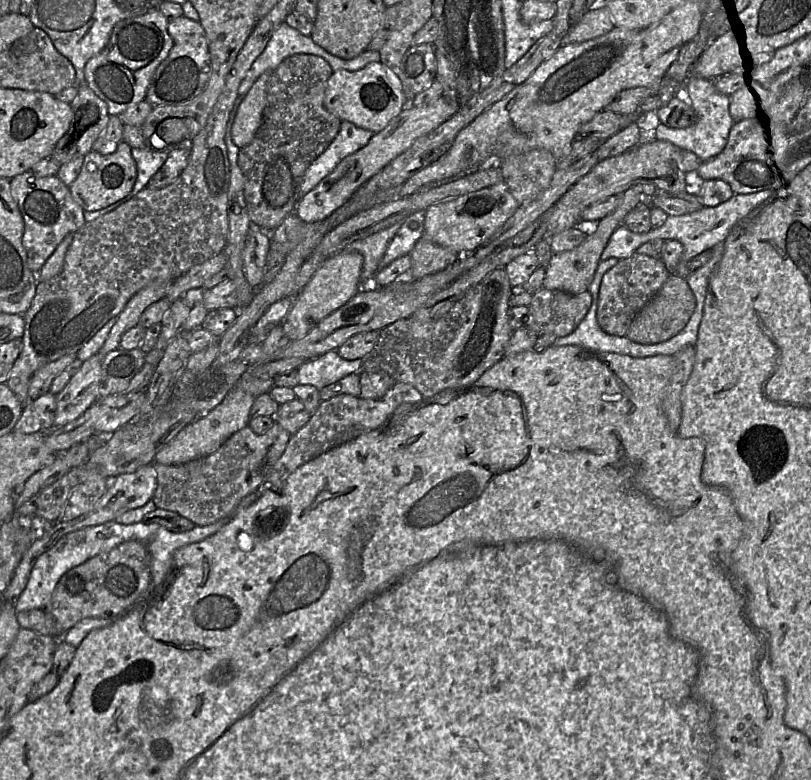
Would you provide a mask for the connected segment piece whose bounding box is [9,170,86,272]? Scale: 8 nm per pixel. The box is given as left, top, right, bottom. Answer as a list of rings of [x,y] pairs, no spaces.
[[[29,170],[9,181],[11,194],[24,220],[22,244],[27,263],[33,272],[38,272],[64,237],[75,233],[86,223],[85,211],[75,202],[69,187],[56,175],[37,176]]]

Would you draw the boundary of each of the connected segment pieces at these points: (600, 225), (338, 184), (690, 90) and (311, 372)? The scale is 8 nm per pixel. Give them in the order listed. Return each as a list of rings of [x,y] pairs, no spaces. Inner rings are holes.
[[[635,186],[629,187],[619,195],[619,202],[615,210],[594,224],[594,232],[588,232],[587,238],[578,247],[570,251],[552,255],[550,263],[546,268],[546,275],[542,283],[543,288],[563,291],[574,295],[580,294],[588,289],[610,236],[623,224],[626,215],[644,201],[640,193],[636,191]]]
[[[441,96],[427,106],[404,108],[382,131],[374,133],[366,146],[341,160],[335,169],[324,177],[315,188],[302,196],[294,213],[304,222],[324,220],[345,204],[367,180],[406,151],[417,138],[438,128],[455,115],[460,106],[459,101],[448,101]]]
[[[688,75],[683,83],[683,99],[695,112],[695,122],[682,129],[668,128],[658,124],[653,128],[653,136],[656,140],[668,141],[681,150],[694,153],[701,162],[717,156],[725,147],[733,119],[729,114],[729,96],[718,93],[714,86],[714,80],[707,80],[693,75]]]
[[[331,350],[300,365],[298,381],[321,390],[351,373],[359,373],[362,367],[363,359],[346,360],[336,350]]]

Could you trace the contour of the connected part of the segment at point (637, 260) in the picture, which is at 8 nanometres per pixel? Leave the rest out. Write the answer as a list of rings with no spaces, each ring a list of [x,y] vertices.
[[[633,253],[620,259],[601,280],[597,300],[597,322],[610,334],[625,336],[635,315],[651,300],[668,279],[670,273],[660,258]]]

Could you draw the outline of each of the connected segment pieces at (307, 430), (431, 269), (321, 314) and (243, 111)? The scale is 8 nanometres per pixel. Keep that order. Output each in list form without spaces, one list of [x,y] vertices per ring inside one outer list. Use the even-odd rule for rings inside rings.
[[[396,382],[380,399],[363,399],[342,394],[321,401],[308,423],[291,436],[283,455],[269,471],[267,488],[274,492],[280,491],[287,478],[301,465],[362,434],[380,428],[401,404],[419,403],[423,399],[422,394],[414,386]]]
[[[424,236],[416,242],[410,256],[410,278],[414,280],[443,271],[458,259],[455,250],[438,245]]]
[[[338,252],[321,264],[309,282],[294,297],[291,310],[281,321],[283,331],[290,341],[302,339],[319,322],[346,304],[361,290],[362,267],[363,256],[359,252]]]
[[[265,72],[255,81],[237,109],[232,126],[232,140],[239,149],[253,140],[262,123],[271,73]]]

